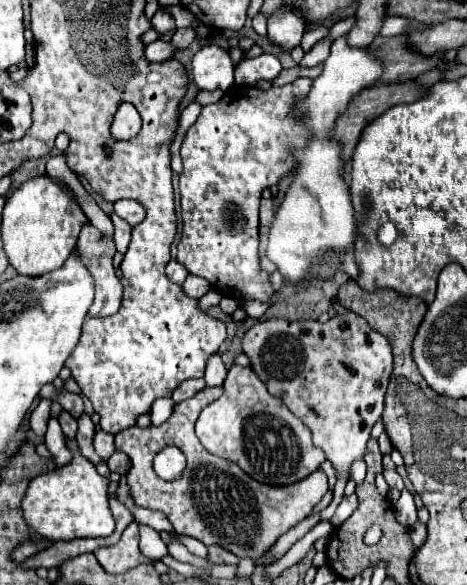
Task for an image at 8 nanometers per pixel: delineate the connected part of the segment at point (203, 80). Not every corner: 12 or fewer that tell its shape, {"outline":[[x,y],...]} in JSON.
{"outline":[[209,44],[191,60],[199,90],[227,92],[233,62],[227,50]]}

